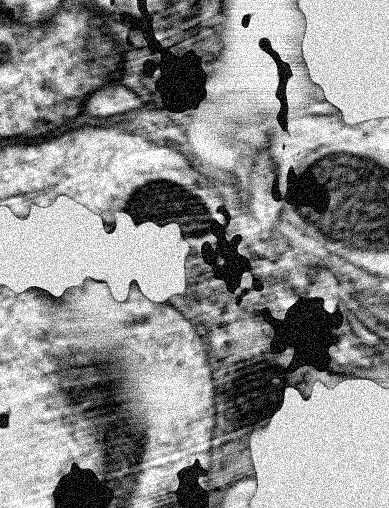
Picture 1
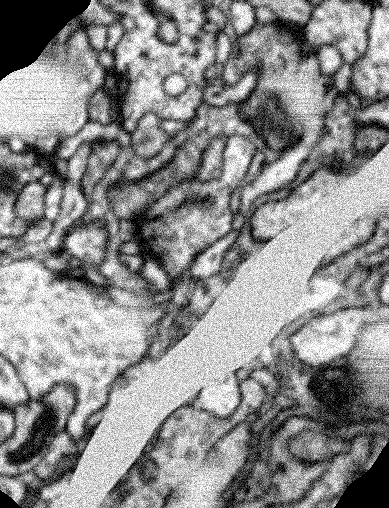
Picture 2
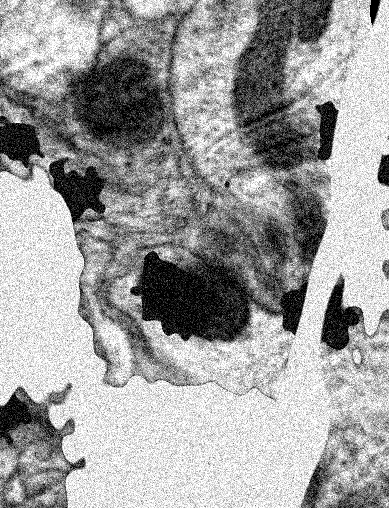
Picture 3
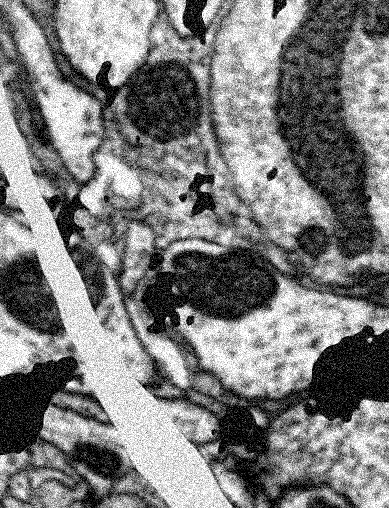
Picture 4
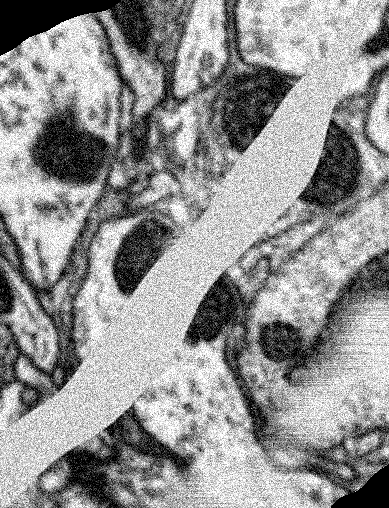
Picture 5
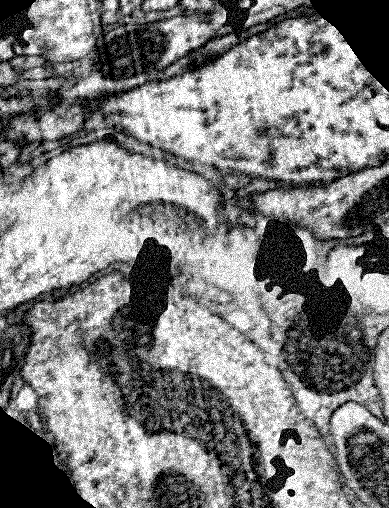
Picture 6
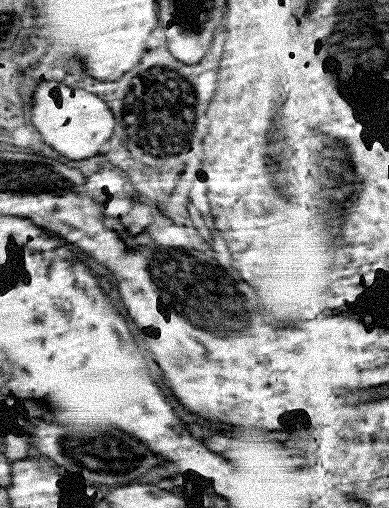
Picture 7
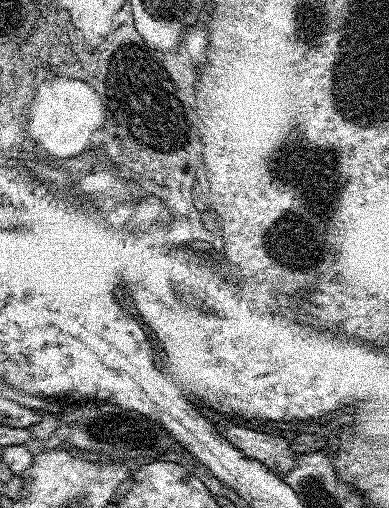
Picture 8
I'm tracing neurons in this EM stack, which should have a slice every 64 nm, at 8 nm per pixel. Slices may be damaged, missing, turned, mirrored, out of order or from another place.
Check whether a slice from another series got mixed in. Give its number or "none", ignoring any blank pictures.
2

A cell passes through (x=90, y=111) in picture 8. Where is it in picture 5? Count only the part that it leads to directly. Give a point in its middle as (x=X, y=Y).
(x=201, y=55)

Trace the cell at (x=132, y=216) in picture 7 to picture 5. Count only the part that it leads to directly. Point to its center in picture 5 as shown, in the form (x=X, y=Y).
(x=158, y=189)

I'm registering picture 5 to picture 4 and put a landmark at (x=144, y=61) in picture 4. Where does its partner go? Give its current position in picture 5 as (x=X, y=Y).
(x=285, y=78)

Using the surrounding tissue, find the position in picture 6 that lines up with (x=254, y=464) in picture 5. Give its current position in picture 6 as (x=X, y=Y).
(x=10, y=301)

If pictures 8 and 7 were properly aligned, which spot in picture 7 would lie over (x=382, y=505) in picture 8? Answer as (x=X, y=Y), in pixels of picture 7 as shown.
(x=385, y=507)

